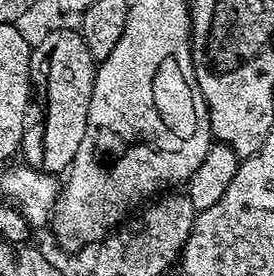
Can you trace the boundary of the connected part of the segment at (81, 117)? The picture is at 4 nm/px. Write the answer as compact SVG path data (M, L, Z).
M78 28L55 29L43 37L43 42L37 45L43 53L51 53L47 57L47 110L43 113L43 150L39 153L37 168L43 173L52 175L66 174L73 159L77 155L77 147L81 147L81 139L85 139L85 127L89 115L89 103L93 95L93 83L97 62L89 55L89 47L85 47L85 39Z

